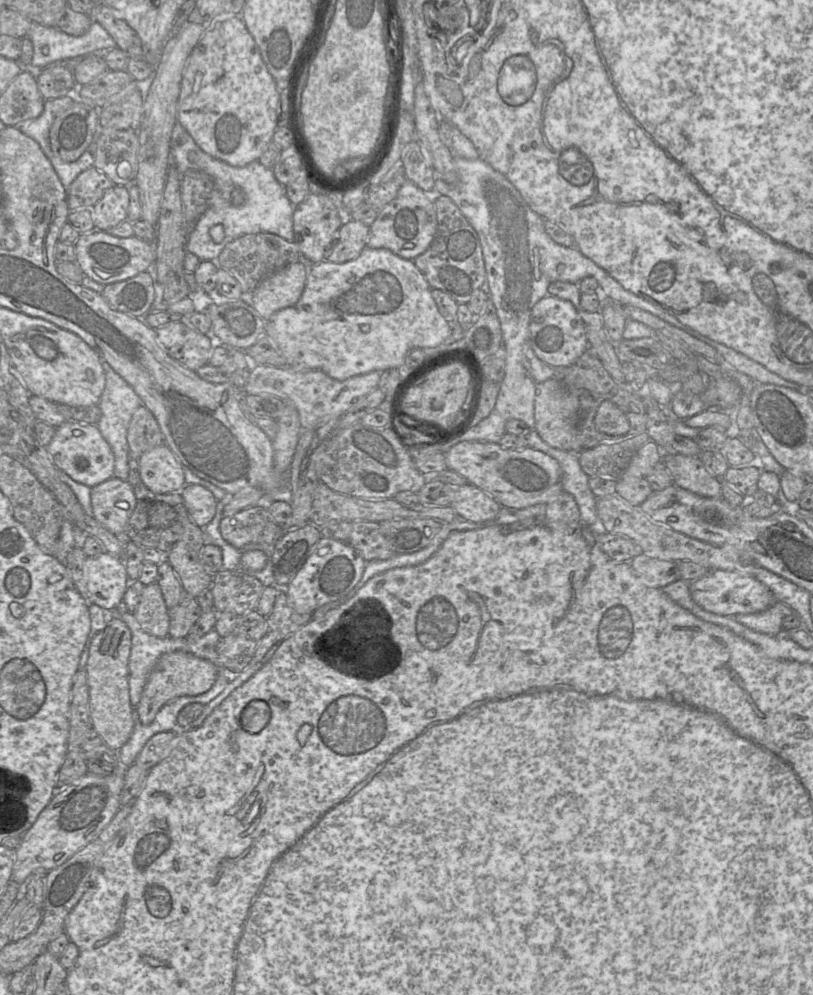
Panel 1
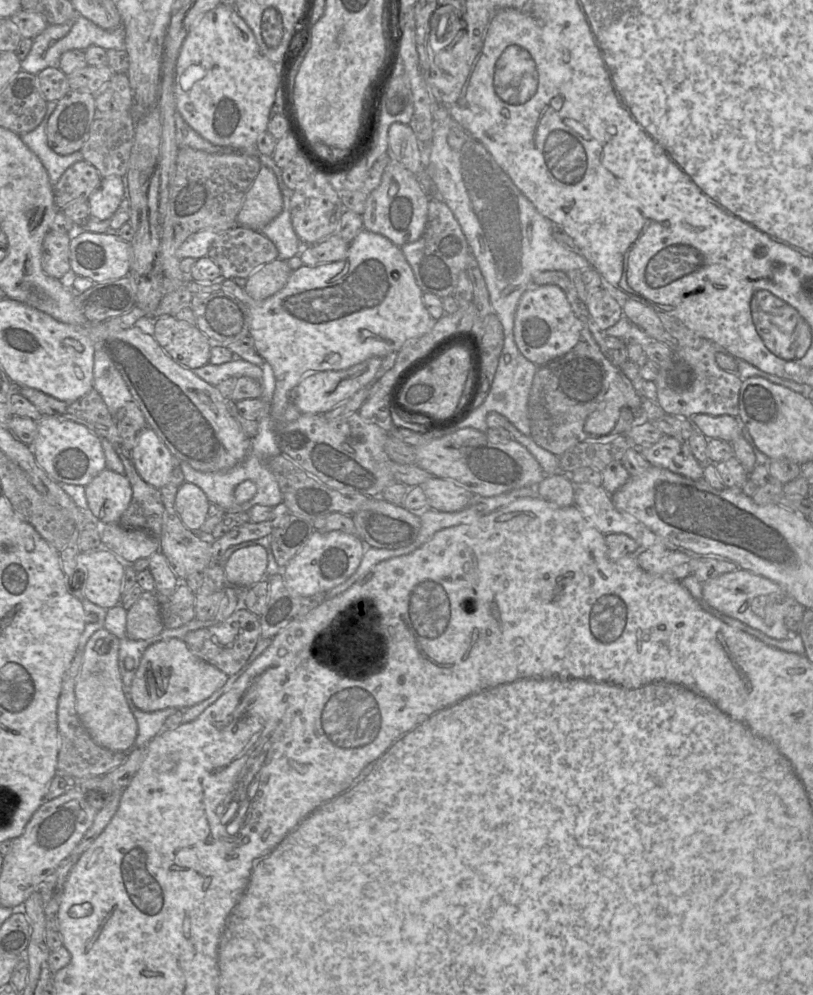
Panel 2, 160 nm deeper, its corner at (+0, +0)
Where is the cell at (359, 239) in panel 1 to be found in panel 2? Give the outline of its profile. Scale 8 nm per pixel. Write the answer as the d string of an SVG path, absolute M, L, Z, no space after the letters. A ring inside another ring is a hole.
M333 234L322 242L303 246L299 256L306 266L340 261L346 258L350 244Z

